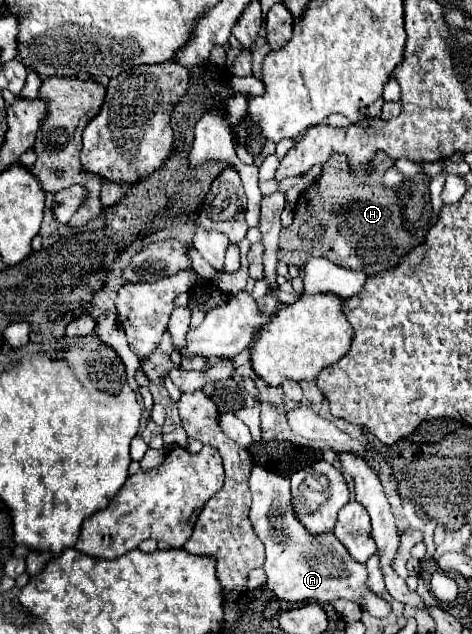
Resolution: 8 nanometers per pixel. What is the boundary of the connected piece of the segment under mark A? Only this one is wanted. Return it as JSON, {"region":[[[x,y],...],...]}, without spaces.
{"region":[[[253,466],[249,476],[249,488],[253,494],[251,504],[251,524],[255,534],[265,544],[265,574],[267,588],[275,592],[279,600],[301,604],[301,602],[319,602],[331,604],[339,598],[351,600],[361,606],[365,612],[377,618],[385,618],[391,614],[391,604],[381,596],[367,590],[367,566],[353,562],[351,554],[345,546],[335,538],[335,534],[311,536],[301,522],[295,518],[289,478],[267,472],[259,466]]]}

